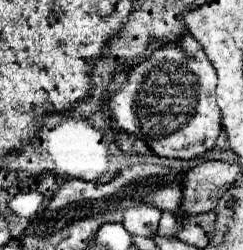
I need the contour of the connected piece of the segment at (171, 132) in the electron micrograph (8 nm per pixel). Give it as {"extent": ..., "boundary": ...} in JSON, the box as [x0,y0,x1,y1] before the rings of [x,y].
{"extent":[109,34,221,156],"boundary":[[[191,34],[131,68],[127,72],[127,86],[109,100],[109,108],[121,130],[143,138],[159,156],[201,156],[215,146],[221,132],[221,114],[215,102],[215,68]]]}

